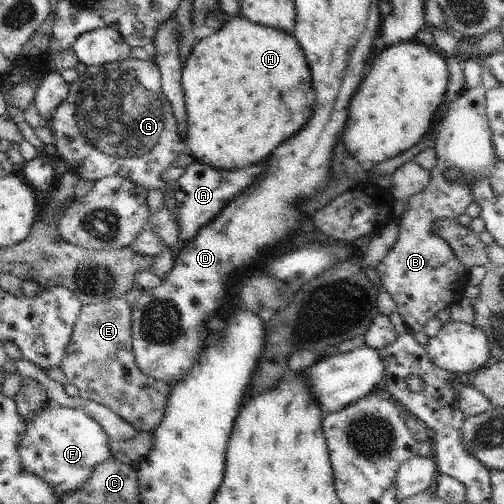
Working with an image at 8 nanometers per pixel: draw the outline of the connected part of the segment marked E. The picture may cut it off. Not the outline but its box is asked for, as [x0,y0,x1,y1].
[59,297,168,432]

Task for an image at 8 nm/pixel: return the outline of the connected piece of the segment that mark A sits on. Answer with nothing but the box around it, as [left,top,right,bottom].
[172,161,264,250]

